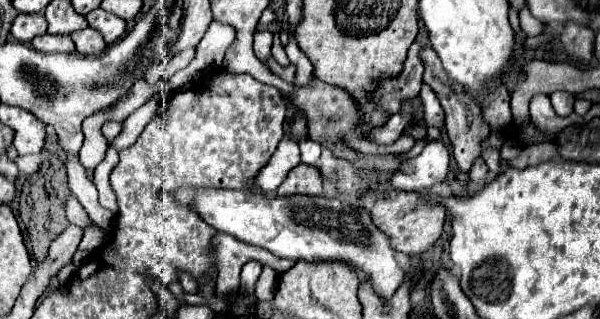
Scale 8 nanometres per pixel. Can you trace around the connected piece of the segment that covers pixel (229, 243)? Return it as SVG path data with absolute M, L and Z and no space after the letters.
M219 233L213 243L219 251L217 253L217 271L221 273L221 283L215 285L215 291L223 299L227 299L229 295L235 295L235 291L239 287L241 267L251 259L257 259L259 263L269 265L277 273L283 273L295 264L295 261L275 257L271 251L255 247L255 245L247 245L227 233Z

